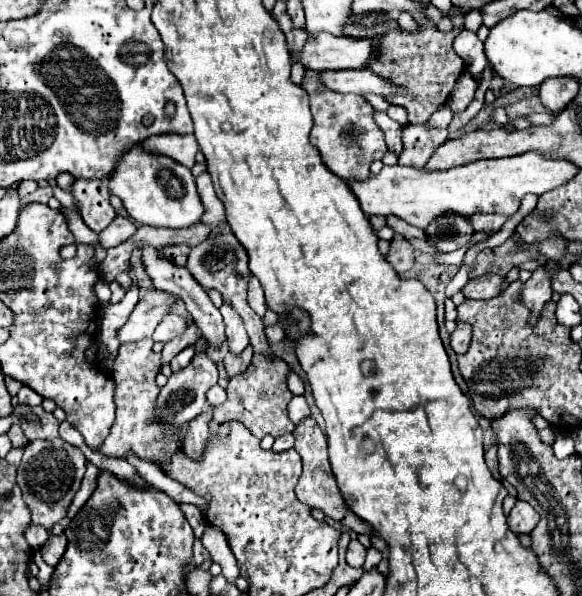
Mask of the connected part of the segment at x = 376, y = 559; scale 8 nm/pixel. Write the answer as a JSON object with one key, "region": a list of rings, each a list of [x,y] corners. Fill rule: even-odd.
{"region":[[[370,547],[367,550],[366,559],[362,568],[364,571],[369,571],[372,568],[377,567],[381,560],[382,560],[382,553],[377,549],[375,549],[374,547]]]}

